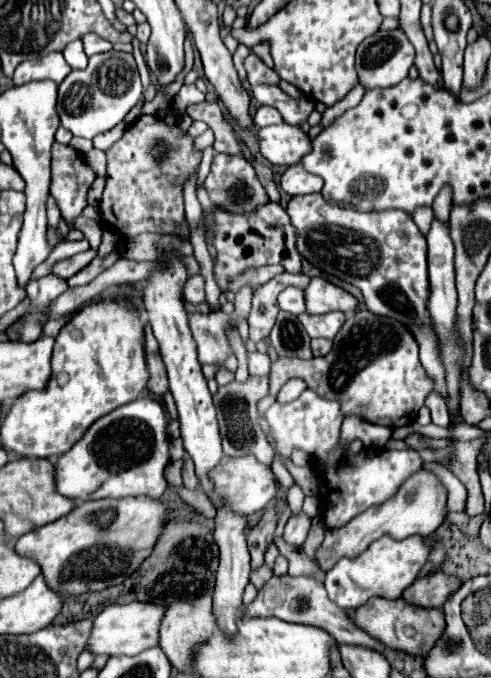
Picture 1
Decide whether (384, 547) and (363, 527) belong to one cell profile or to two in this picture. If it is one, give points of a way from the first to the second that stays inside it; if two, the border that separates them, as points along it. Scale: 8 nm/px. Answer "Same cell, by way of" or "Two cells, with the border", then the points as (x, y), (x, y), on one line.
Two cells, with the border (353, 556), (363, 553), (374, 541), (377, 541), (384, 535), (389, 535), (392, 539), (397, 540), (410, 537)

